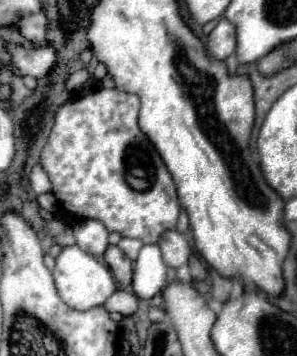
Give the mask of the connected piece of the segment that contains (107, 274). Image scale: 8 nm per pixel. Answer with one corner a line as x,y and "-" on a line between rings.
66,246
60,252
52,274
54,274
54,282
56,282
56,290
58,290
60,298
74,310
90,310
94,306
102,306
118,288
108,266
104,266
104,262
100,258
80,250
78,246

